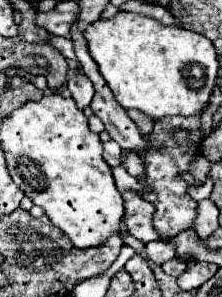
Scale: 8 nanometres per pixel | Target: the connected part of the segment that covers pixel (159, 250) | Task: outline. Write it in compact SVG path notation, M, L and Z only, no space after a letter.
M155 240L155 242L149 242L145 248L147 248L147 258L155 264L163 264L177 256L175 246L169 240Z

